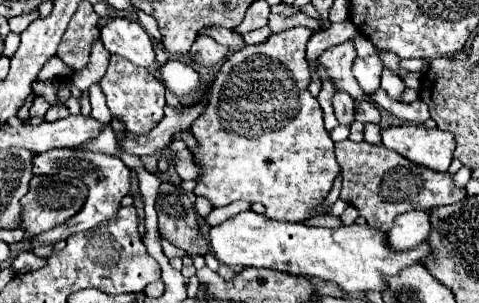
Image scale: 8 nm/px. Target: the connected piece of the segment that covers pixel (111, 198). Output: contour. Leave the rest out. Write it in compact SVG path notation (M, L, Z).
M48 150L48 152L42 152L42 154L34 154L34 160L32 160L32 172L36 176L50 176L50 174L66 174L66 176L72 176L72 178L80 178L90 194L88 194L88 200L84 204L84 208L72 216L72 220L68 220L66 224L60 224L60 228L52 228L40 236L34 238L34 244L40 242L40 244L56 244L60 240L66 240L68 236L72 234L78 234L78 232L88 232L92 228L96 228L98 224L110 220L112 216L116 216L118 208L120 208L120 200L130 192L130 168L116 156L108 156L108 154L96 154L96 152L80 152L80 150Z

